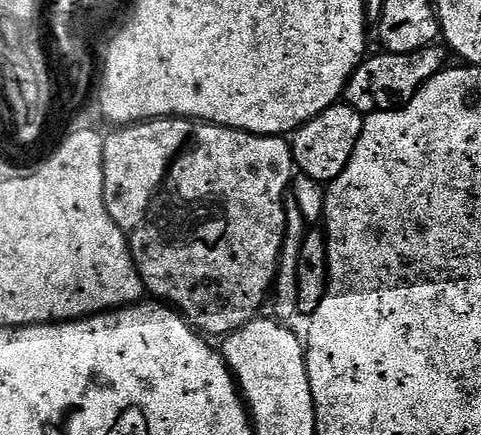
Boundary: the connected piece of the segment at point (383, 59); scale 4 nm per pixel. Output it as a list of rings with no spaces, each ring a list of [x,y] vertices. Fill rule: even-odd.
[[[430,45],[418,51],[412,51],[409,55],[380,54],[374,59],[366,58],[349,79],[349,86],[345,88],[344,102],[360,111],[362,116],[373,115],[377,111],[392,111],[402,106],[403,101],[408,100],[415,90],[415,84],[418,82],[417,75],[424,76],[426,71],[429,75],[438,75],[447,66],[447,60],[445,60],[447,51],[441,45]],[[425,62],[429,62],[429,69],[426,71]]]

